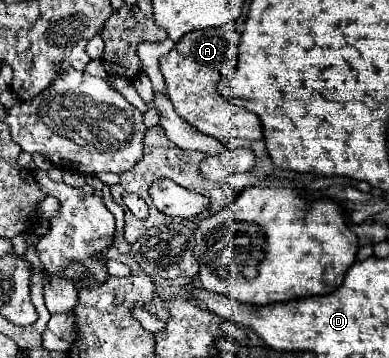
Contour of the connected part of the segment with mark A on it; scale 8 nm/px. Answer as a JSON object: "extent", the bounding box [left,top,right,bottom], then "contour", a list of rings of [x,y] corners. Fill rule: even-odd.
{"extent":[160,27,262,141],"contour":[[[216,27],[204,31],[192,31],[174,49],[160,59],[160,71],[166,79],[166,93],[174,109],[198,131],[210,135],[218,141],[238,137],[238,139],[262,139],[262,123],[256,113],[246,107],[230,103],[218,91],[218,81],[222,75],[234,71],[238,61],[238,41],[240,33],[232,27]]]}

